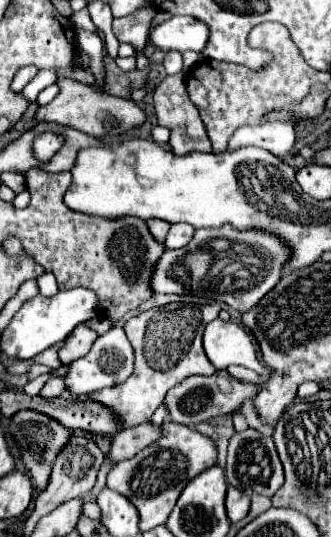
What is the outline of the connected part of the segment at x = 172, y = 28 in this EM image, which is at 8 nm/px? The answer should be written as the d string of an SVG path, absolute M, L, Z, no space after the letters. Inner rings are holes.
M173 16L151 32L151 44L161 50L203 52L209 38L209 26L191 16Z

